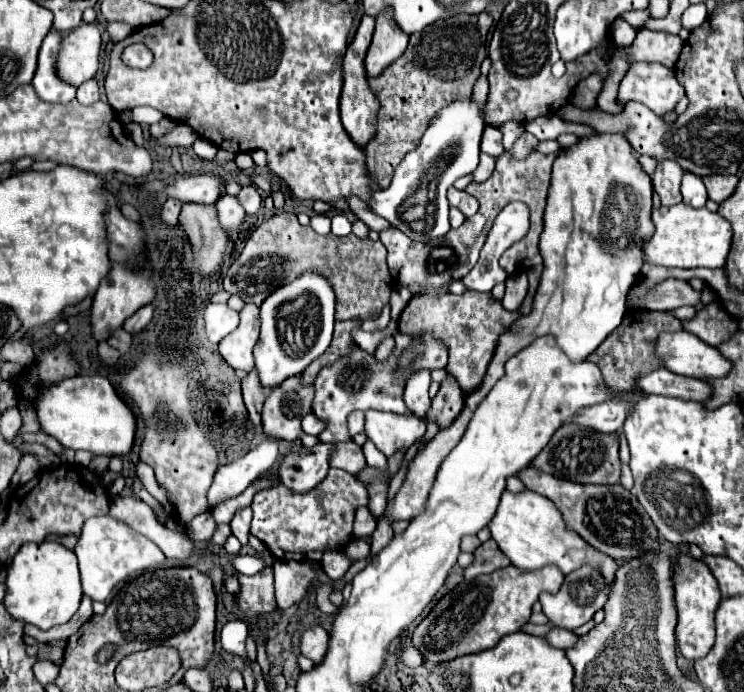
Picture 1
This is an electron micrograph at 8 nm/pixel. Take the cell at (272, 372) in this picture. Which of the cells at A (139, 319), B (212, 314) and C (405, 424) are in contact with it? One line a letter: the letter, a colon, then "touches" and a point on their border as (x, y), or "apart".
A: apart
B: apart
C: apart

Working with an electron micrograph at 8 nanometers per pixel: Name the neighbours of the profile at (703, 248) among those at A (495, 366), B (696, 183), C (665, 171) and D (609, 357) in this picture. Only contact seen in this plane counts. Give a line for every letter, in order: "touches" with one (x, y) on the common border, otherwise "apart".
A: touches (647, 236)
B: touches (692, 207)
C: touches (672, 205)
D: apart

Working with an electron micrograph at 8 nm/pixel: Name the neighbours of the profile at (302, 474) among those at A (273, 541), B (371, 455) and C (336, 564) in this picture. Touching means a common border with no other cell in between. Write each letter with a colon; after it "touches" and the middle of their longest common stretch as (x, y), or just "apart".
A: touches (306, 491)
B: apart
C: apart

